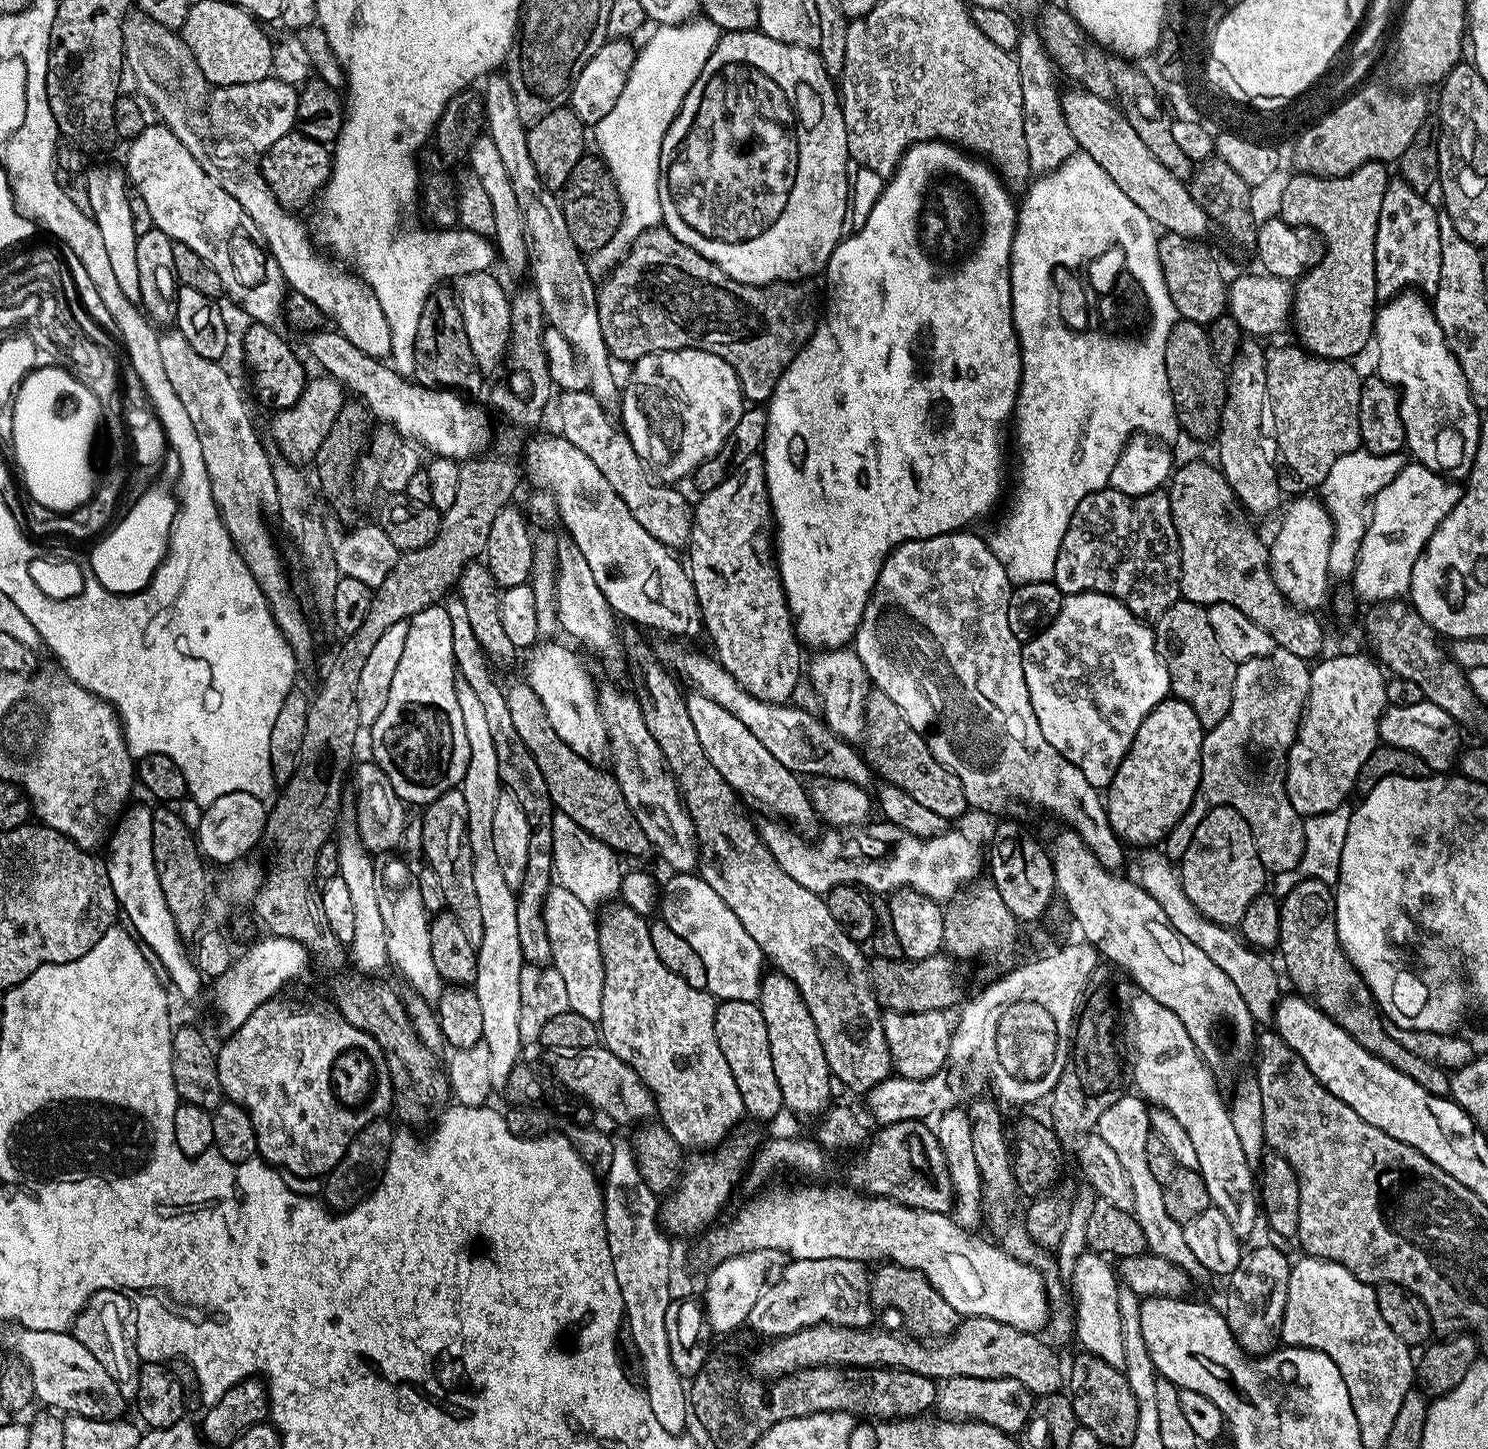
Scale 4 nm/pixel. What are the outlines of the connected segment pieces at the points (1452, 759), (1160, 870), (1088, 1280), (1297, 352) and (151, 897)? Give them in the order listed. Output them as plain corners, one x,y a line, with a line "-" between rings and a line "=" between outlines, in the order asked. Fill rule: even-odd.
1417,698
1413,704
1400,704
1385,708
1382,717
1382,740
1389,748
1401,748
1418,754
1428,763
1429,769
1436,774
1448,774
1453,771
1461,755
1460,740
1456,737
1458,722
1442,706
1434,702
=
1144,850
1141,852
1144,853
1140,856
1138,883
1150,894
1150,898
1154,898
1161,917
1167,920
1174,930
1178,930
1182,938
1190,938
1190,942
1194,942
1198,950
1202,950
1213,960
1214,966
1219,966
1226,973
1226,978
1234,982
1234,987
1237,988
1242,1002
1246,1002
1246,1008
1250,1010
1253,1021
1257,1025
1271,1025
1274,1020
1274,1009
1282,996
1282,991
1280,992
1281,973
1278,968
1278,973
1276,973
1275,966
1264,957
1267,955
1245,943
1231,927
1206,919
1196,909
1194,902
1186,898
1186,890
1180,881
1179,871
1173,867
1163,851
=
1084,1250
1072,1268
1070,1292
1074,1297
1074,1336
1080,1339
1083,1351
1102,1358
1110,1366
1123,1369
1126,1346
1122,1338
1122,1318
1118,1314
1118,1294
1121,1285
1113,1265
1101,1253
-
1105,1260
1105,1261
1104,1261
=
1303,347
1276,348
1266,358
1266,390
1270,401
1270,424
1276,427
1276,444
1286,467
1296,480
1287,481
1286,488
1292,494
1305,490
1316,490
1323,485
1334,462
1342,454
1355,452
1361,447
1358,402
1360,401
1361,373
1356,373
1355,363
1347,360
1327,360
1324,356
1313,356
=
133,803
125,807
121,817
116,821
107,841
108,856
106,863
110,874
110,886
116,895
116,903
128,915
131,931
142,941
143,947
158,961
159,967
168,971
172,979
171,987
181,992
186,999
192,1000
200,992
202,977
196,969
193,957
186,949
185,941
180,939
174,926
174,918
166,906
158,870
154,870
154,838
152,821
153,809
144,804

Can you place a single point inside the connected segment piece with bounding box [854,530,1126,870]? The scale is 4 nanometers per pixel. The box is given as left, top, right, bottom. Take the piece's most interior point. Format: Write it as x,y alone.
935,637

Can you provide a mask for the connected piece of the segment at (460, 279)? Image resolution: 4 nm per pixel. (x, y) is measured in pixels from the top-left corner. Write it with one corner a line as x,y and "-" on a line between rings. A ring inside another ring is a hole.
491,271
475,272
458,276
454,280
454,295
466,326
466,338
470,338
470,350
474,350
476,365
484,374
505,363
510,338
512,301
509,293
504,293
503,286
492,275

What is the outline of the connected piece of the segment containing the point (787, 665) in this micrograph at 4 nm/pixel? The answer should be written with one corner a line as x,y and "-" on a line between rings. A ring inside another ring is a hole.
757,454
746,458
742,462
742,466
738,466
728,475
726,482
722,482
722,486
714,486
714,490
703,493
699,498
701,500
698,502
695,501
694,511
692,513
692,539
686,545
686,553
688,552
688,560
686,556
686,567
691,575
692,585
696,591
696,600
700,604
700,619
702,621
703,631
706,633
706,636
708,632
713,646
716,647
716,652
714,651
715,659
719,660
720,665
732,675
734,682
738,682
738,686
745,688
754,698
758,698
762,702
770,702
771,704
788,704
793,699
796,687
802,680
802,662
800,666
802,645
796,638
796,630
792,623
792,611
788,609
788,599
780,581
780,570
776,566
774,555
774,521
772,519
772,504
768,501
768,487
766,486
766,478
764,477
763,455

